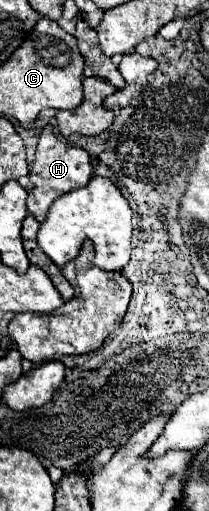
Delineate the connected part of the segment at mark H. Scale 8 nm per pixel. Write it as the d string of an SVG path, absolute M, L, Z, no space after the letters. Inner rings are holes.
M45 126L41 136L39 136L39 144L37 144L37 152L35 152L35 162L33 168L29 172L29 196L27 196L27 208L29 212L37 218L37 222L45 222L49 206L63 194L75 190L75 188L83 188L87 186L87 182L93 176L93 166L89 160L89 154L83 148L75 148L65 144L63 140L59 140L53 132L51 126Z

